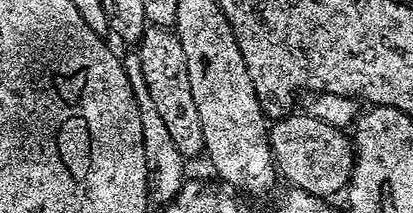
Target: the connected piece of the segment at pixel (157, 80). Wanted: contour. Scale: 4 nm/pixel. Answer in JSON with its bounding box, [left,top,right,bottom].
[137,28,205,160]

